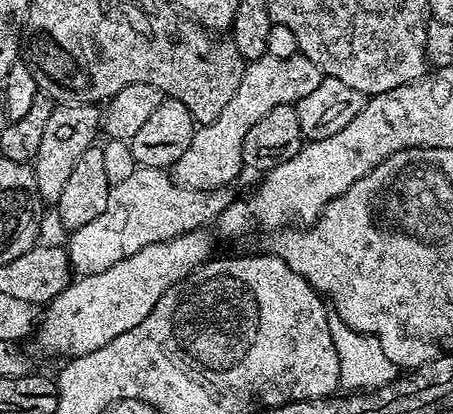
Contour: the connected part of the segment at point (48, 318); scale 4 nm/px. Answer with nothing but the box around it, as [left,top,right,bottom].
[34,228,213,358]

